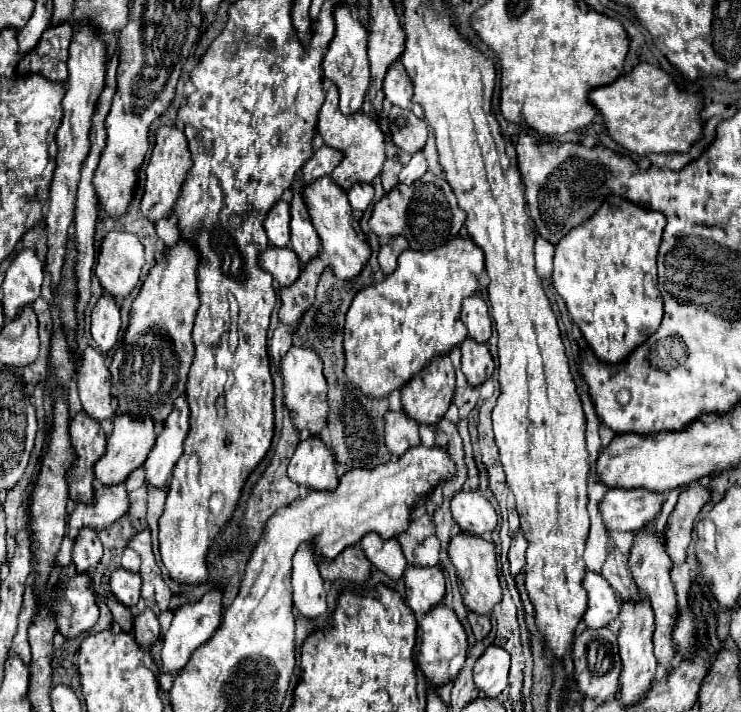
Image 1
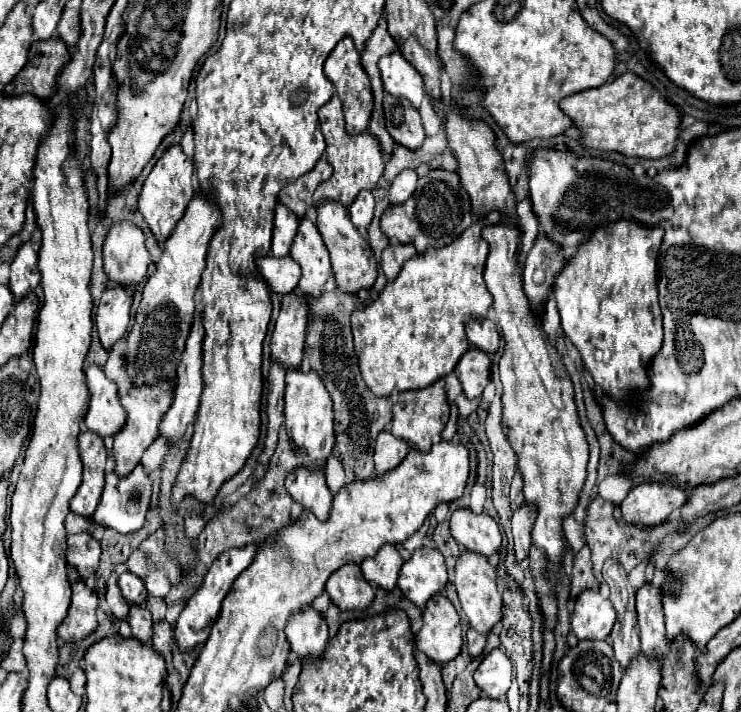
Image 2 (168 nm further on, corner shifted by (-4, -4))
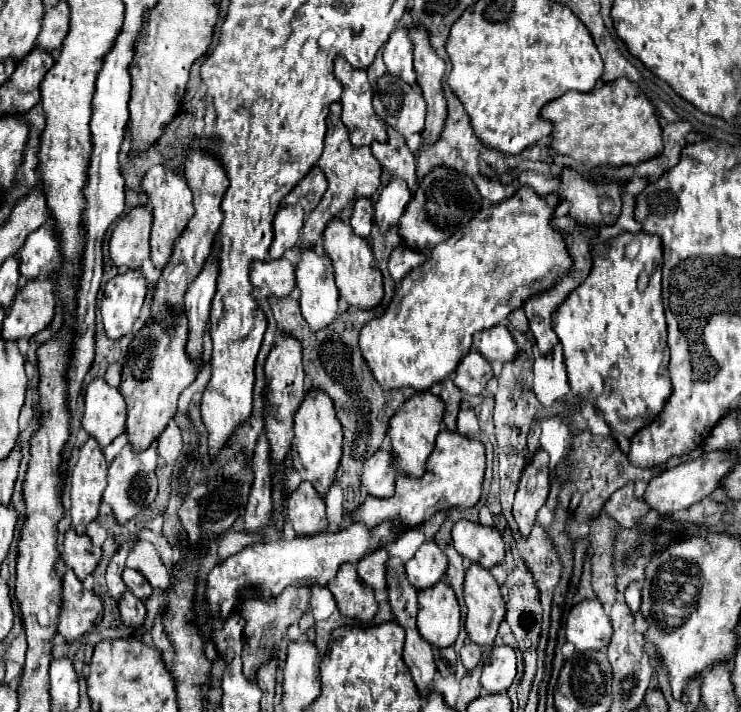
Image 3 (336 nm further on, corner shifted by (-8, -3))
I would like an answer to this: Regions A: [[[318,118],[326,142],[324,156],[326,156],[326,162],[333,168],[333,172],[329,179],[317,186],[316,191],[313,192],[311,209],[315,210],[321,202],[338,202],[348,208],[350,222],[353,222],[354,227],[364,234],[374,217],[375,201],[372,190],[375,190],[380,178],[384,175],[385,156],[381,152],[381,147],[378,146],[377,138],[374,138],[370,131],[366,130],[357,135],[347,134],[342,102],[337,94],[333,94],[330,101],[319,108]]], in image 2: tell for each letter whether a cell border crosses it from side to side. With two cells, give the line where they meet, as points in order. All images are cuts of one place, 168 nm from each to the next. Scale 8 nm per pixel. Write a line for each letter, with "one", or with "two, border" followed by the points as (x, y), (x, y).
A: two, border (371, 190), (361, 190), (354, 197), (348, 208)

